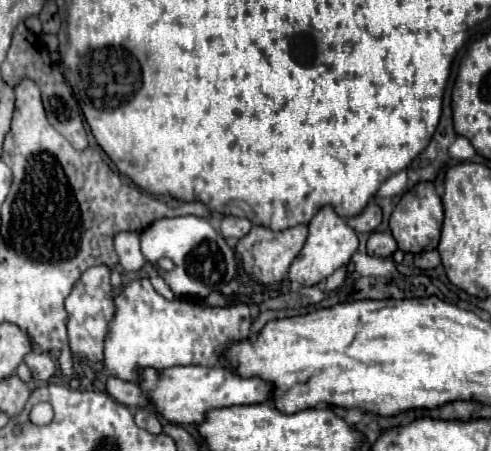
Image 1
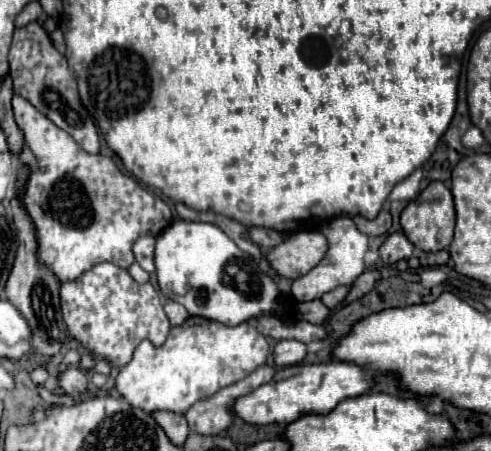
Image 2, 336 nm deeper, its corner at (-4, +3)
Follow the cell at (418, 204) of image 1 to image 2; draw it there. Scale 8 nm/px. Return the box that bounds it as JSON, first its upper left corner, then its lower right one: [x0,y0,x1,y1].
[400,181,454,251]

